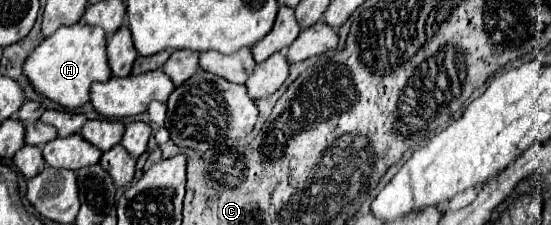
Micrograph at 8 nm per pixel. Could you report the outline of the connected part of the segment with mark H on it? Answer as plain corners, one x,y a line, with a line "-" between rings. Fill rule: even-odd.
82,20
78,24
60,28
56,34
44,38
44,42
28,54
28,60
24,60
24,76
38,94
66,110
74,110
86,104
90,100
90,84
106,82
110,78
104,30
88,26

